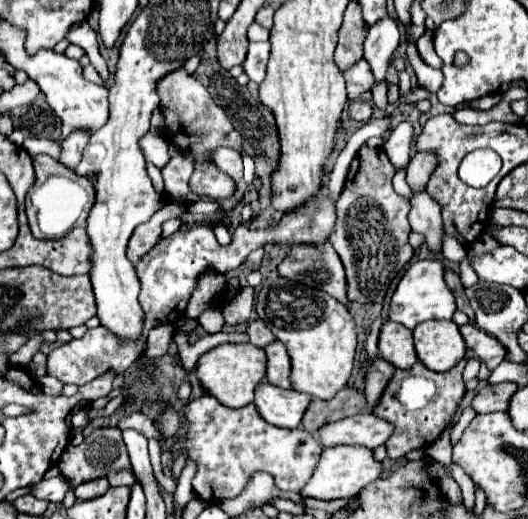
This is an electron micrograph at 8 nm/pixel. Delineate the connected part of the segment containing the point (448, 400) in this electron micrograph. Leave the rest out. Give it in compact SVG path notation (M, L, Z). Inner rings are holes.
M463 359L459 365L455 365L451 371L445 371L445 373L435 373L435 371L431 371L429 377L433 377L433 381L435 381L435 385L437 385L437 391L435 391L433 399L429 399L429 403L427 403L423 409L419 409L419 411L407 411L407 409L399 403L399 399L397 399L401 381L403 381L405 377L409 377L409 375L415 375L415 367L409 369L409 371L403 371L403 369L397 369L397 371L395 371L393 381L389 381L389 385L387 385L387 389L385 389L385 393L383 393L381 401L379 401L379 405L377 405L377 409L373 409L373 413L375 413L377 417L381 417L381 419L385 419L385 421L389 421L389 423L395 425L395 431L393 431L393 435L391 435L389 441L387 441L389 459L395 461L395 459L399 459L399 457L405 457L411 449L419 449L419 447L425 449L425 447L429 447L429 445L439 437L439 433L445 429L445 425L453 419L455 409L457 409L457 403L461 401L461 397L463 397L463 393L465 393L465 383L463 383L463 379L461 379L463 367L465 367L465 359Z

